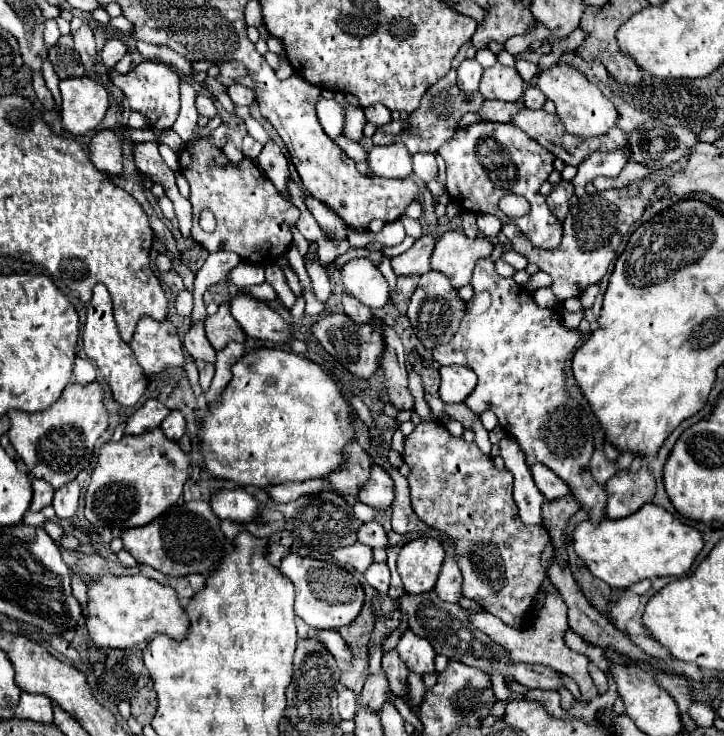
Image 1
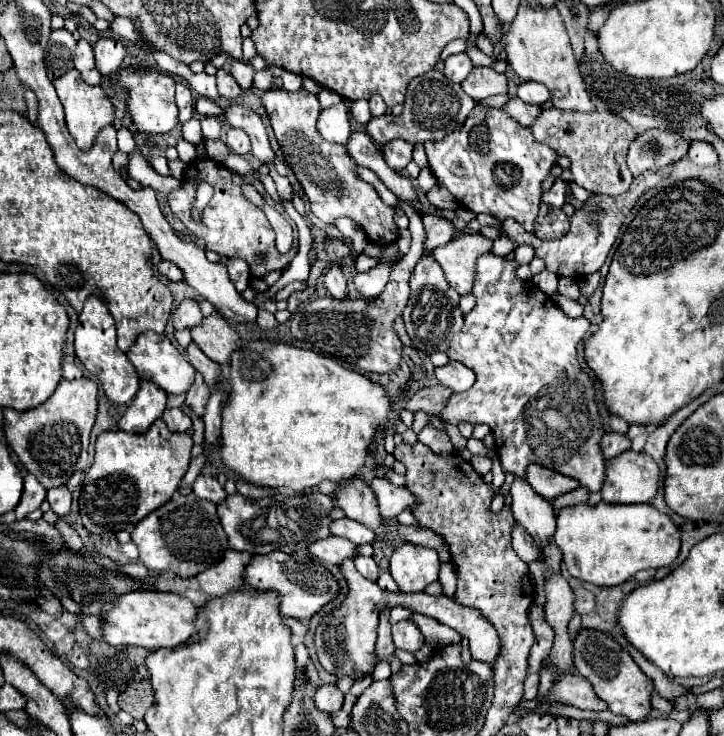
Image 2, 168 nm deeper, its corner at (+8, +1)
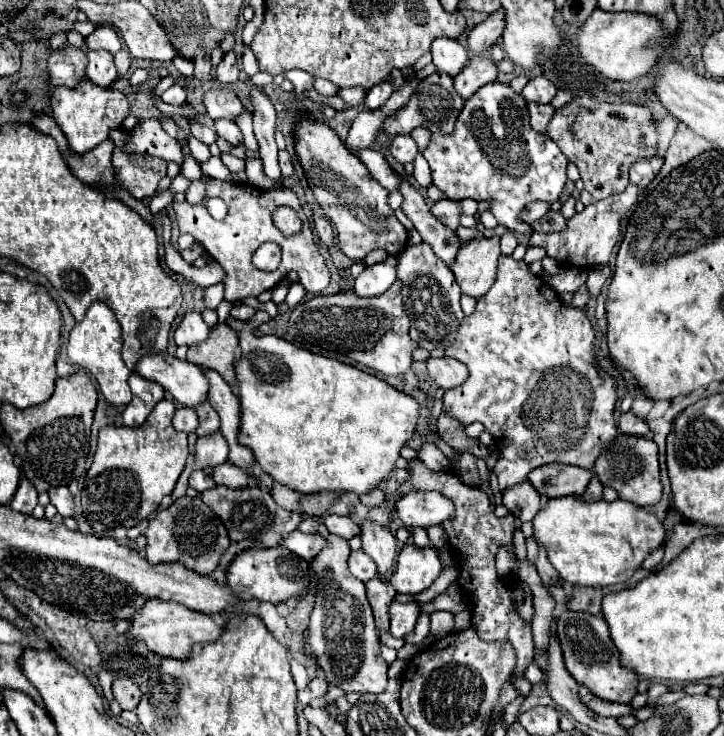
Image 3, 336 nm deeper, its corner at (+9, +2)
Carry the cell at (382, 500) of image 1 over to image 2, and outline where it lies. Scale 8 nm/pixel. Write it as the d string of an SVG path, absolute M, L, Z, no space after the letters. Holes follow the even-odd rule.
M375 478L371 482L371 488L377 494L377 502L383 518L397 518L403 510L413 510L417 502L407 488L395 486L387 478Z

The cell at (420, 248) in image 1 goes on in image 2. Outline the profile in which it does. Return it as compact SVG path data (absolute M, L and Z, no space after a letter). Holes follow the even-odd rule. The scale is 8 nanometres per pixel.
M423 214L423 224L425 224L425 232L427 232L425 254L429 254L437 246L447 244L457 234L451 220L441 218L441 216L435 216L435 214Z

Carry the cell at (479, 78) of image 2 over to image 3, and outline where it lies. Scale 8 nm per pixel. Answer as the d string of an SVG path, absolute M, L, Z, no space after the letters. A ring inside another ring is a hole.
M474 55L470 63L466 65L466 71L462 75L454 77L454 89L458 95L464 95L464 99L472 97L480 87L494 83L498 79L498 69L492 59L488 57L478 57Z

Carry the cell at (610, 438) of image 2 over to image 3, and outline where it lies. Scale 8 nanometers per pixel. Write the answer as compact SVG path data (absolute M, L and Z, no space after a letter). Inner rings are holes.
M630 411L624 413L618 421L618 431L624 435L640 435L640 437L648 437L648 425L646 421L634 417Z

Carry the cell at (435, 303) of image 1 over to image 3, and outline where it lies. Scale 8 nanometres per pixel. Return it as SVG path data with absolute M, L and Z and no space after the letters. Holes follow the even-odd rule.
M408 245L398 257L398 279L402 281L404 309L410 319L410 337L422 349L446 349L460 329L464 319L460 307L460 287L442 259L438 259L430 245Z

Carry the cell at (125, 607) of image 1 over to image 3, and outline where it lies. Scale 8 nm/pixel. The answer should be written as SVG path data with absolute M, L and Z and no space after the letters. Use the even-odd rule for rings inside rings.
M148 599L148 603L132 615L130 629L128 629L128 635L144 641L152 653L160 657L172 657L172 659L186 659L194 643L216 641L220 633L222 633L222 627L216 625L204 613L198 613L178 603L166 603L160 599Z

